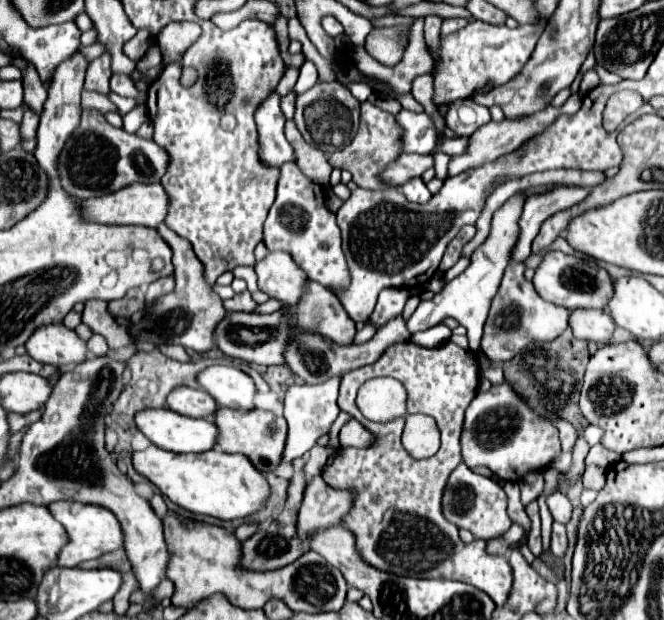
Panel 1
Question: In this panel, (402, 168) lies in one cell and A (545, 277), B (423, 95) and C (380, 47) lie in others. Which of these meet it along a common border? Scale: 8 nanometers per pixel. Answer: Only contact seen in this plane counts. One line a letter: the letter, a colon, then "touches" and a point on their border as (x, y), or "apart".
A: apart
B: apart
C: apart

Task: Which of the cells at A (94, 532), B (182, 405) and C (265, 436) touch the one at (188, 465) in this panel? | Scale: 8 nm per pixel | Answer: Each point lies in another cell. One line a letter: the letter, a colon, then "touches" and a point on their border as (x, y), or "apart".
A: apart
B: apart
C: touches (243, 455)

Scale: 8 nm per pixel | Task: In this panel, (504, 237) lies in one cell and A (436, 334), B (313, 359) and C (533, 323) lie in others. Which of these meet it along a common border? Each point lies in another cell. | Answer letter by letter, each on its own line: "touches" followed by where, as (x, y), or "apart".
A: touches (427, 329)
B: touches (406, 329)
C: touches (493, 298)

